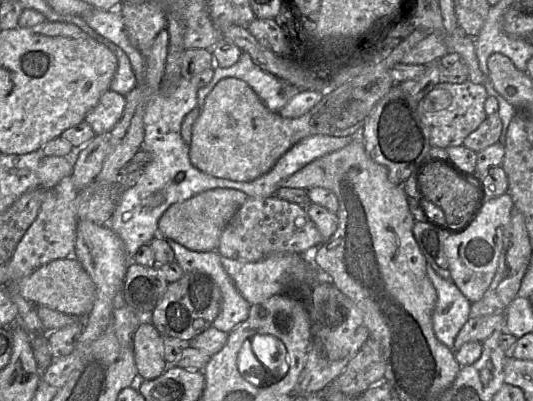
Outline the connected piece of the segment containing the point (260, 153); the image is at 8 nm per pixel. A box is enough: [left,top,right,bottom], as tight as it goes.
[189,29,430,181]

